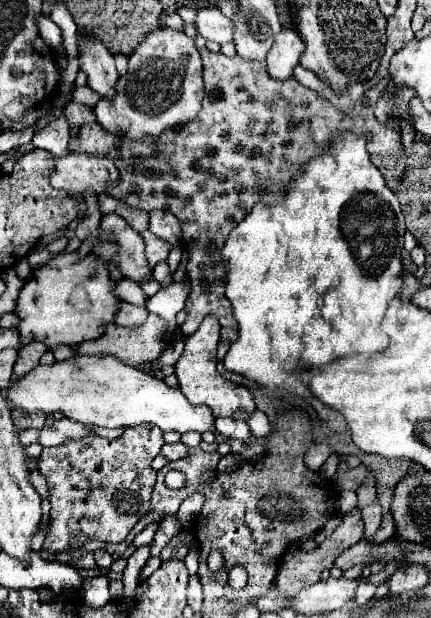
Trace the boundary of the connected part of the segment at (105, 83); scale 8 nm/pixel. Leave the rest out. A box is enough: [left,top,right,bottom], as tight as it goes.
[78,39,118,99]

